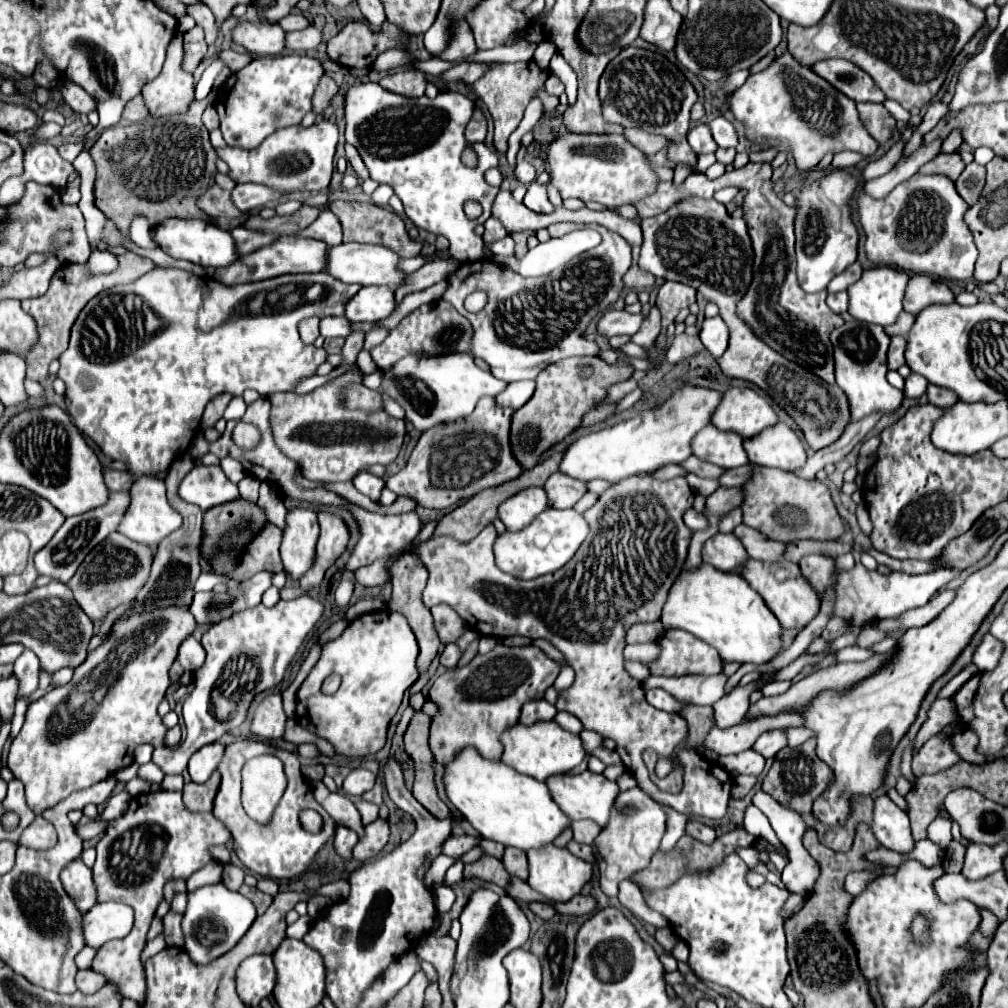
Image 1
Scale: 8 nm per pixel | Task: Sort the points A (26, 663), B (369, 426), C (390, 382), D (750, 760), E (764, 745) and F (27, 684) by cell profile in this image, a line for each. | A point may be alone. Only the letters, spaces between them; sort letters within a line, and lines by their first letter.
A F
B
C
D
E

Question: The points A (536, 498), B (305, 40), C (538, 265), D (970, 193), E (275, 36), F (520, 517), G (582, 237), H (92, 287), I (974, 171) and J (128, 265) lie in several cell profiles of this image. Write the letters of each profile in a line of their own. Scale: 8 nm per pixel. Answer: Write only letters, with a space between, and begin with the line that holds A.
A F
B
C G
D I
E
H J

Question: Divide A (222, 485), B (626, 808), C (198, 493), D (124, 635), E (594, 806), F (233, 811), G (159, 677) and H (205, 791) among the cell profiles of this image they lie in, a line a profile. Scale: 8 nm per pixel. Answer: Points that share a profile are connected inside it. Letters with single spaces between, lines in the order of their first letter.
A C
B
D G
E
F
H

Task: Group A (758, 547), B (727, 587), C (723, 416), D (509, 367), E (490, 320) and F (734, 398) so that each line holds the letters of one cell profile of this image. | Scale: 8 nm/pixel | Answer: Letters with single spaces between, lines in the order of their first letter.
A
B
C F
D E

